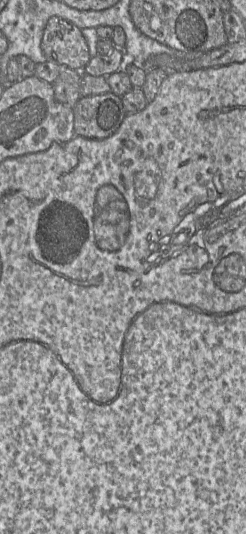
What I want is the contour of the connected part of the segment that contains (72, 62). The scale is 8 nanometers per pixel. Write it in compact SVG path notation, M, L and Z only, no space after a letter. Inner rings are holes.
M57 16L47 21L41 48L47 60L77 71L83 71L91 59L81 29Z

